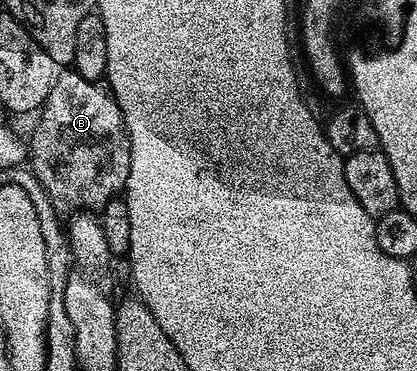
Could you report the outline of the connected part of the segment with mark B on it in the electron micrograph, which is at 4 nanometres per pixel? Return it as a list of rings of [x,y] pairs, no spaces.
[[[74,71],[58,72],[37,119],[33,138],[27,141],[27,165],[57,210],[99,211],[124,190],[131,171],[131,143],[121,108],[108,84],[85,79]]]

